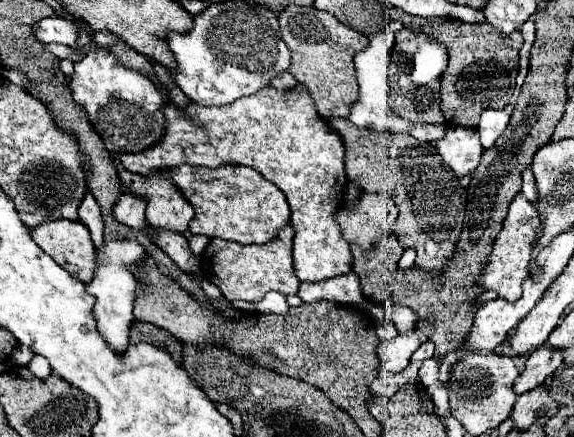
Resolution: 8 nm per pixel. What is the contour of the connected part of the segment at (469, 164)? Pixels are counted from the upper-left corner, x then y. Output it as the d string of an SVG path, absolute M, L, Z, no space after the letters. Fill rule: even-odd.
M447 126L443 138L437 140L437 152L457 176L469 176L481 160L479 134L475 128Z

